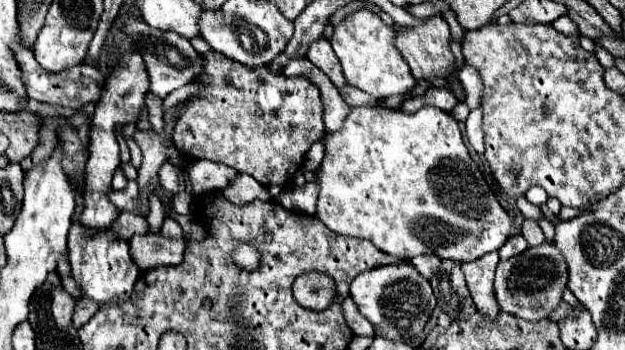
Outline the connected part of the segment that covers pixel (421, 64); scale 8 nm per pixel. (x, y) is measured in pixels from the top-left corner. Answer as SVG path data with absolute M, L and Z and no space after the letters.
M429 17L421 27L409 27L397 37L397 49L405 57L405 61L411 67L411 73L417 81L433 81L433 79L445 79L457 77L459 67L457 59L449 47L451 37L449 37L449 25L443 17Z

